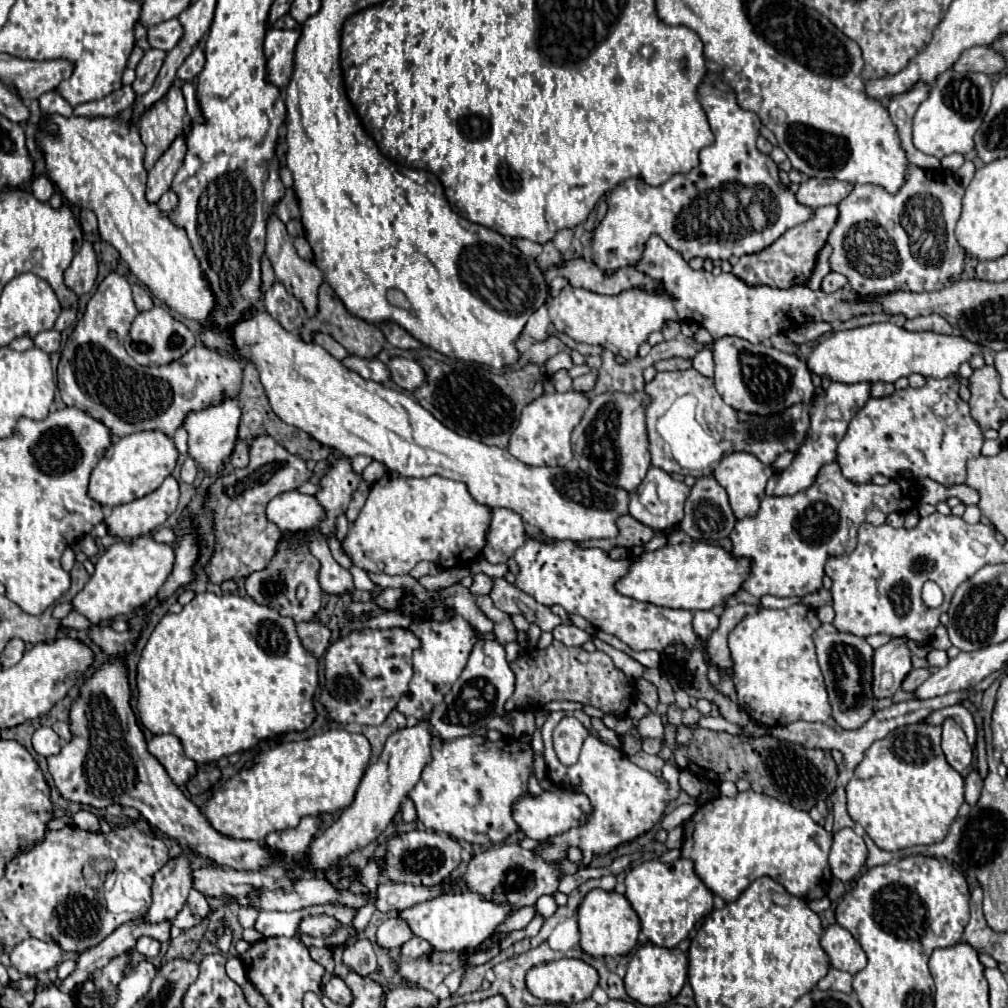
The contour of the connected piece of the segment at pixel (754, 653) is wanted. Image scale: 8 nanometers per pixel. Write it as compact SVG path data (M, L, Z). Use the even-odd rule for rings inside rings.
M794 604L784 610L758 608L754 614L744 616L730 632L728 648L734 662L732 682L740 706L756 724L766 728L782 726L788 722L786 714L794 714L794 722L824 722L832 716L812 642L812 632L818 626L816 610Z

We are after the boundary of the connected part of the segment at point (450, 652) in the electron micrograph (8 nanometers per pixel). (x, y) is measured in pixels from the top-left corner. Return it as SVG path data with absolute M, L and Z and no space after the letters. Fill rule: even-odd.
M412 614L412 624L408 626L408 630L420 640L420 648L412 654L414 676L410 680L406 696L400 698L396 710L404 716L426 718L432 712L432 708L444 700L444 694L458 680L474 648L474 642L480 640L480 634L460 614L454 614L452 618L442 622L436 622L432 618L418 618L416 614Z

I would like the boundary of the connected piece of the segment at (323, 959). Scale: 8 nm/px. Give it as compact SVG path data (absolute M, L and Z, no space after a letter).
M310 947L309 953L314 961L325 967L326 972L321 980L321 983L325 986L334 973L335 963L333 960L333 952L327 948Z

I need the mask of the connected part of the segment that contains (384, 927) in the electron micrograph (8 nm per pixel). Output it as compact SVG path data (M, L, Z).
M388 918L380 924L380 928L376 932L376 942L378 942L380 948L392 950L392 948L400 948L412 936L414 934L412 934L412 930L408 928L406 922L402 922L400 918Z

